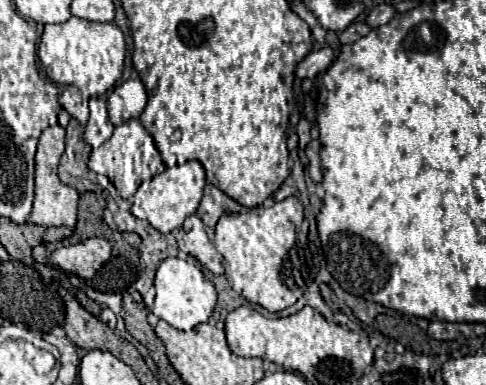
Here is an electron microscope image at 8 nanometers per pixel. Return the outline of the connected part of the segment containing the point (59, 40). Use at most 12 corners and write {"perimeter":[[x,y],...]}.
{"perimeter":[[72,16],[46,24],[38,58],[66,84],[58,98],[80,124],[88,96],[122,76],[124,34],[116,24]]}

